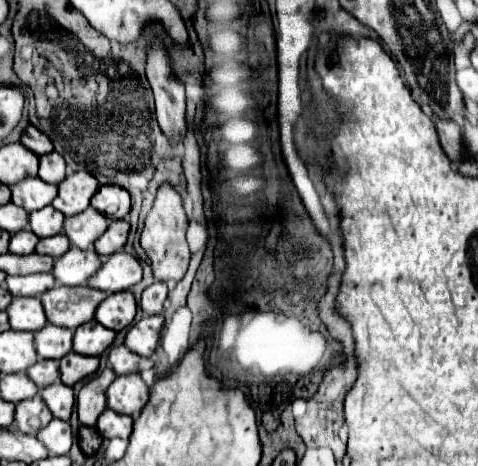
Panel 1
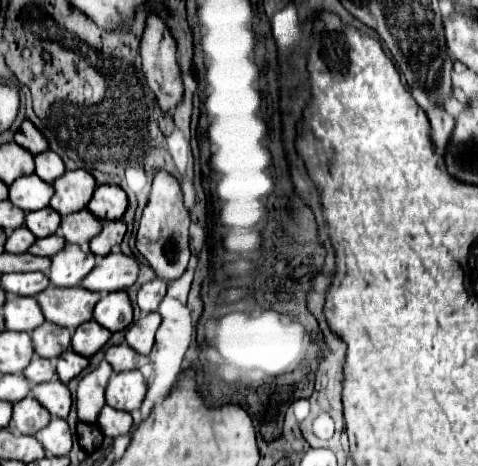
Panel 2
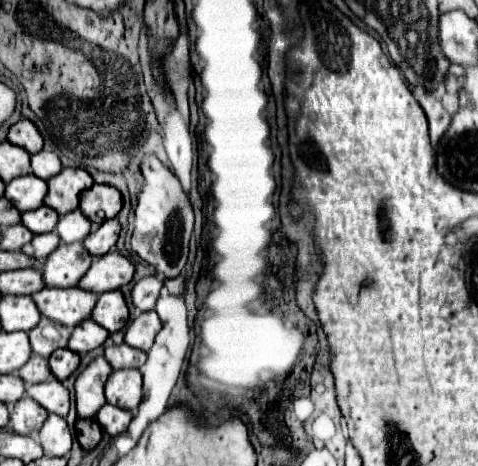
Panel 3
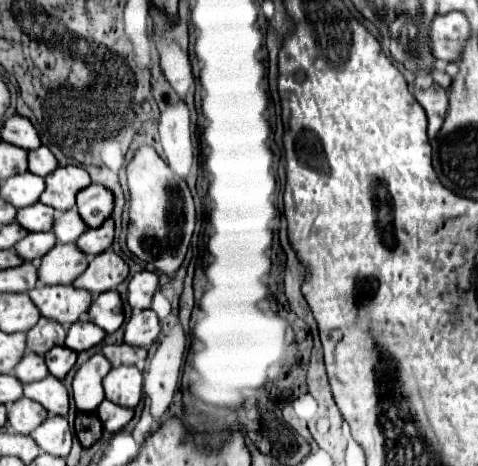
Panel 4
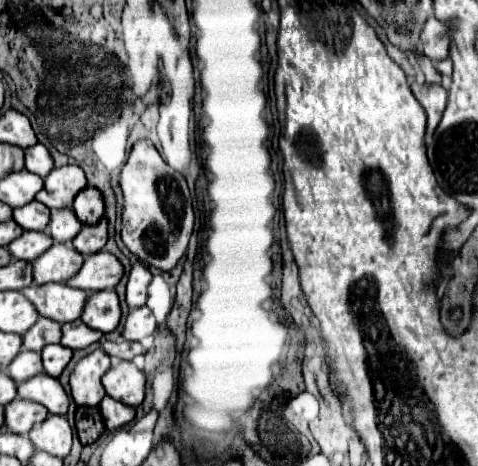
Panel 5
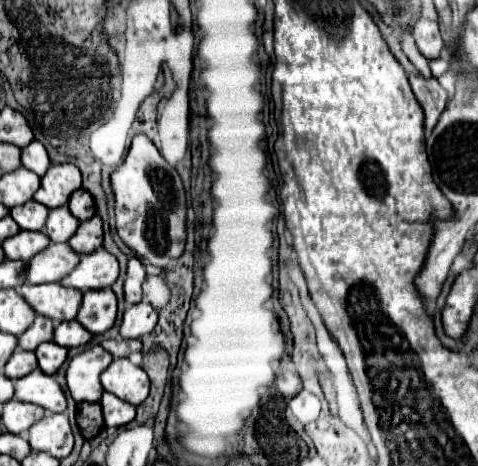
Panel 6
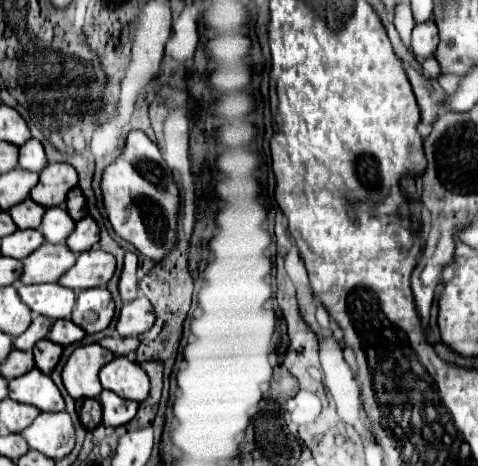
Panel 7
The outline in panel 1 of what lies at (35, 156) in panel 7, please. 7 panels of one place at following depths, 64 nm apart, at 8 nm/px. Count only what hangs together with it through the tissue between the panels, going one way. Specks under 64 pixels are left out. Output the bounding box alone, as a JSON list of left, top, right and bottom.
[38,152,66,184]

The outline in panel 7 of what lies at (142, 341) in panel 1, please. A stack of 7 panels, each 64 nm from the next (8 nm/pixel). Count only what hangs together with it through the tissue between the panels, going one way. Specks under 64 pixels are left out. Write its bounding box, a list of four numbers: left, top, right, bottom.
[116,296,154,336]

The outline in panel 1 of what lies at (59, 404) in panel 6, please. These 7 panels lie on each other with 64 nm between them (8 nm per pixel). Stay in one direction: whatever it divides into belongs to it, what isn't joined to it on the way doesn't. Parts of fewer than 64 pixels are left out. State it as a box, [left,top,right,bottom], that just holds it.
[40,380,74,420]

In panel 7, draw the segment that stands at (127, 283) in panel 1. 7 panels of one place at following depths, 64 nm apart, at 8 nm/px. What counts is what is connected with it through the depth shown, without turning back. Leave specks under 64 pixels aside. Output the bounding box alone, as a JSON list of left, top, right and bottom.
[60,248,116,290]

